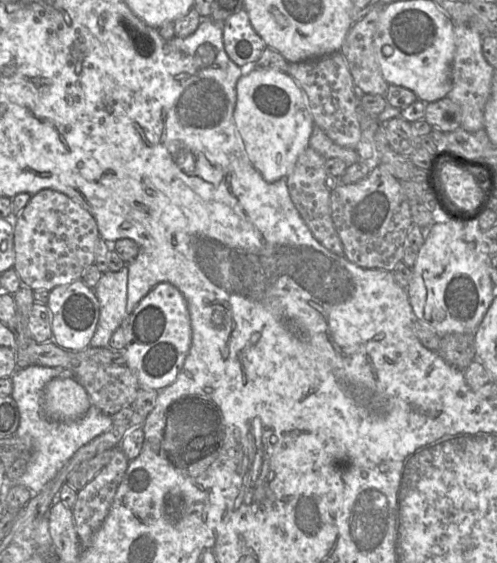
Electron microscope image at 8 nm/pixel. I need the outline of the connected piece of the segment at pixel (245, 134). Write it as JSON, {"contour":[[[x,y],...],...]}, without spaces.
{"contour":[[[263,69],[241,76],[236,90],[234,121],[250,162],[267,182],[286,179],[300,154],[309,147],[314,127],[302,89],[289,74]]]}

